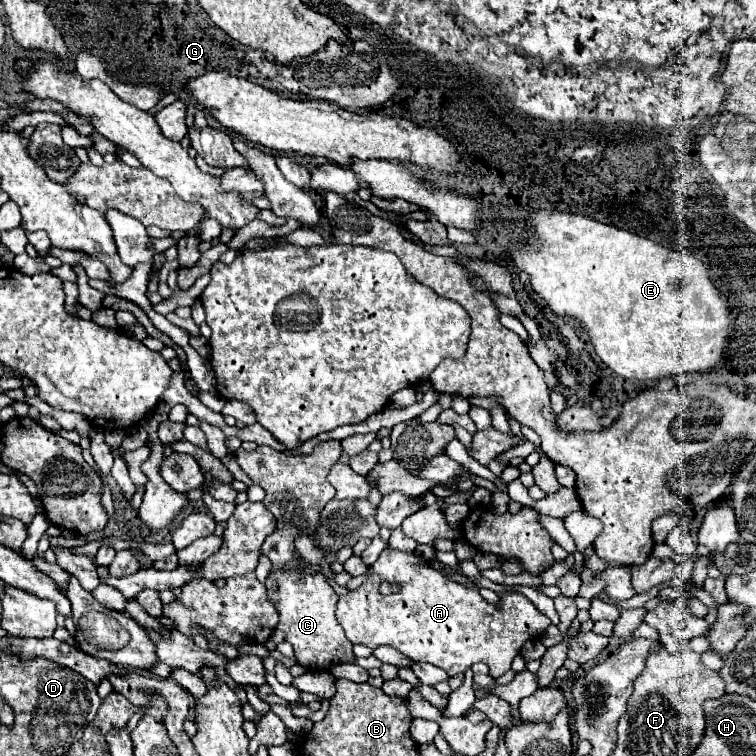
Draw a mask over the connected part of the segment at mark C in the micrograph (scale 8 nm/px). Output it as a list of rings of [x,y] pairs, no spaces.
[[[272,568],[272,574],[266,582],[268,600],[280,610],[278,630],[286,634],[286,640],[294,648],[298,664],[310,670],[328,670],[334,664],[344,664],[354,660],[352,642],[344,636],[334,612],[338,604],[338,594],[326,582],[322,574],[288,574],[286,570]]]

